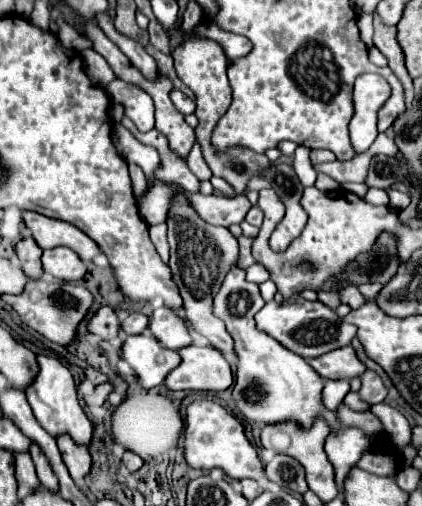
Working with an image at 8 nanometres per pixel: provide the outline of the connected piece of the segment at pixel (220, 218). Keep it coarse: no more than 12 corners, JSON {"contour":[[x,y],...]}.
{"contour":[[189,194],[187,202],[213,226],[241,224],[245,196]]}

